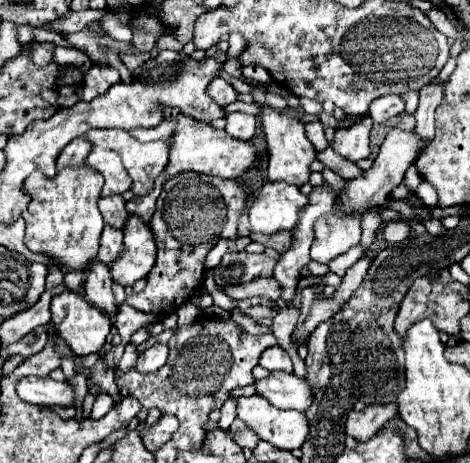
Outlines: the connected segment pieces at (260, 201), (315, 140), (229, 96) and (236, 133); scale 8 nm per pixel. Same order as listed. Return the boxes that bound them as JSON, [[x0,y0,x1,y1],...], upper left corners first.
[[250,182,308,232],[306,122,328,152],[208,76,236,106],[226,112,256,140]]

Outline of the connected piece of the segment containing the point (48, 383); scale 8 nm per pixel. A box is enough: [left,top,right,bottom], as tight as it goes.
[16,376,74,406]

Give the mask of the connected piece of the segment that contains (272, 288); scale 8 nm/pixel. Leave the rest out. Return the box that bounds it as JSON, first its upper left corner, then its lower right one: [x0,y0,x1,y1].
[226,276,282,300]

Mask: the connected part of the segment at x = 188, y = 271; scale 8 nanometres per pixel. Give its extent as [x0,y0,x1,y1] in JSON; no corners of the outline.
[126,172,246,316]

